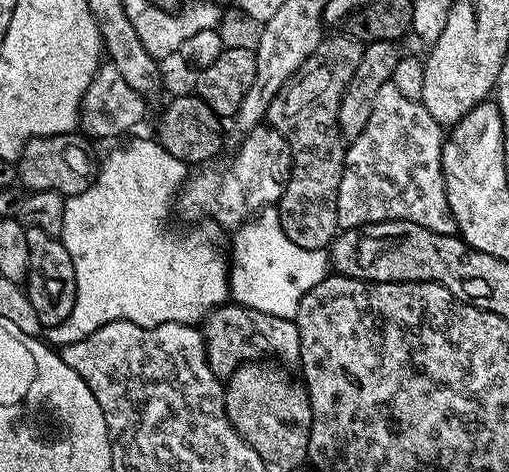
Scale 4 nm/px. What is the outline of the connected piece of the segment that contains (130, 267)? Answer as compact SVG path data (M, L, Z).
M137 137L134 141L127 142L122 149L115 150L102 165L100 162L99 168L96 170L93 179L93 184L90 185L87 191L83 191L74 197L66 197L65 210L63 211L63 231L61 232L59 239L67 247L67 255L71 255L71 263L75 267L78 302L85 304L86 301L87 304L93 305L93 322L77 321L74 320L73 317L68 317L67 319L63 319L63 323L48 326L47 333L49 333L49 337L47 336L47 341L50 346L64 347L71 343L75 343L79 339L91 335L94 329L103 327L112 321L130 321L139 327L147 327L148 329L155 327L156 325L171 323L173 321L173 301L169 301L169 277L173 277L173 245L171 239L174 234L169 231L165 233L164 227L161 226L161 220L168 215L169 208L171 208L172 205L174 208L175 198L179 193L179 187L184 185L186 176L187 166L185 162L171 156L157 140L149 138L148 141L145 137Z

